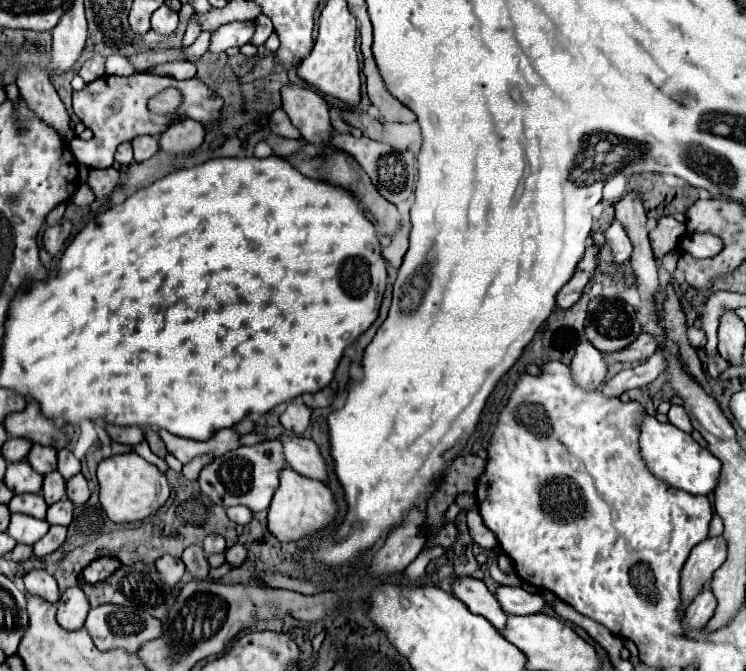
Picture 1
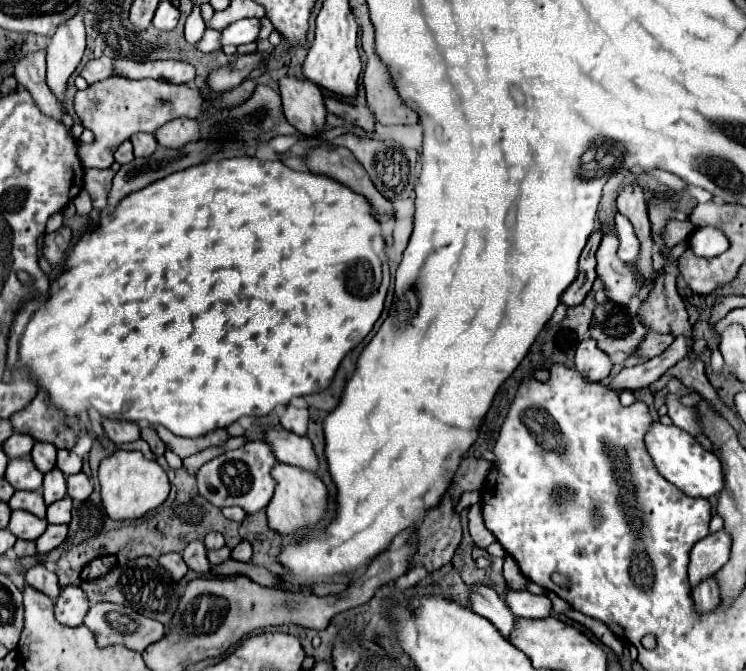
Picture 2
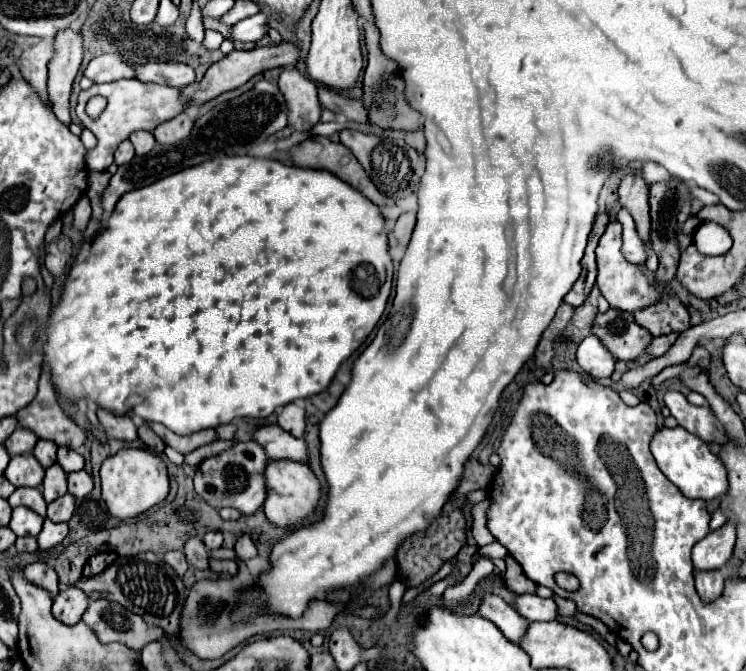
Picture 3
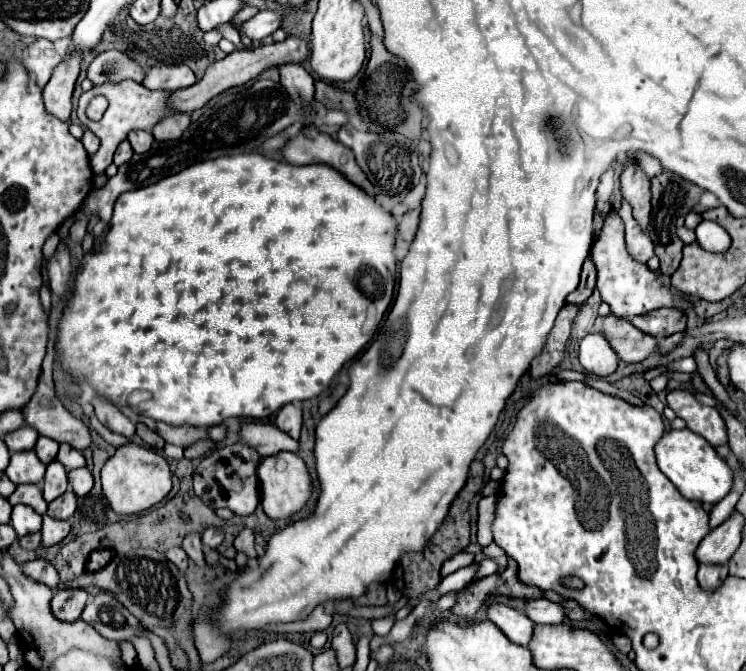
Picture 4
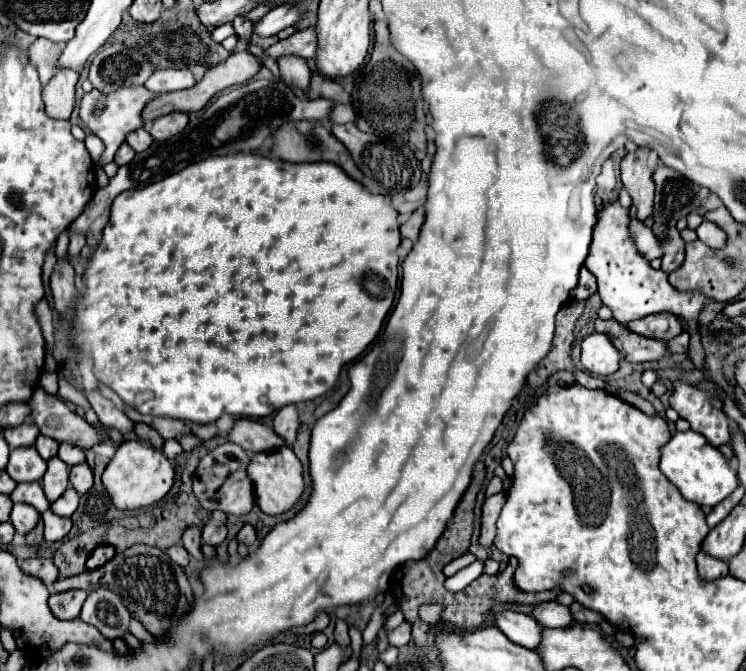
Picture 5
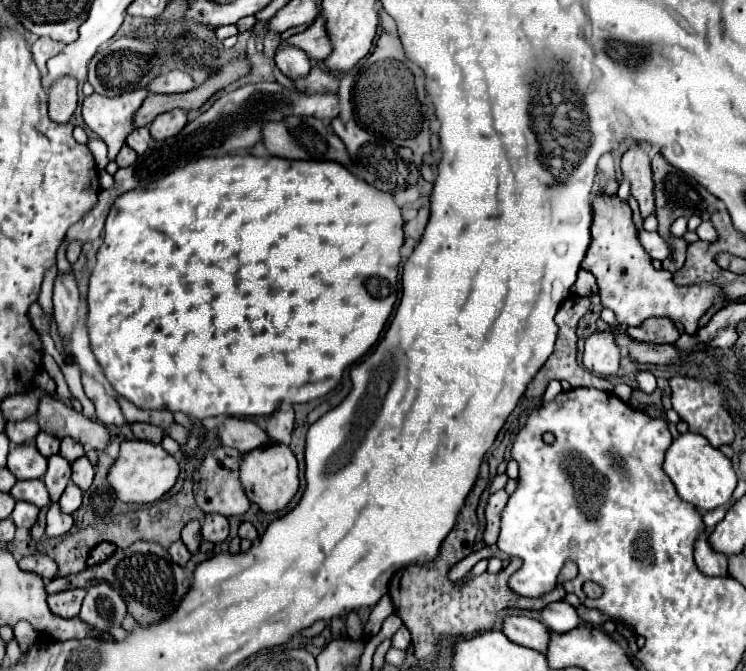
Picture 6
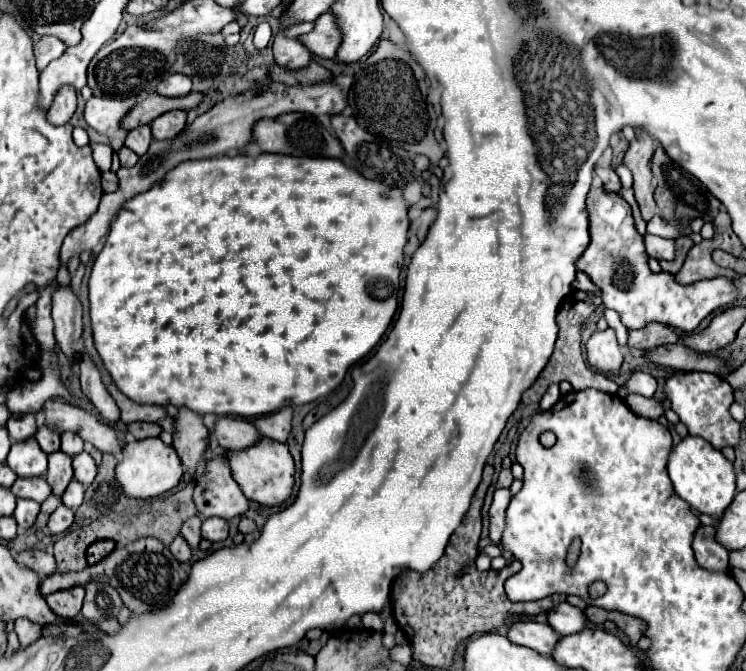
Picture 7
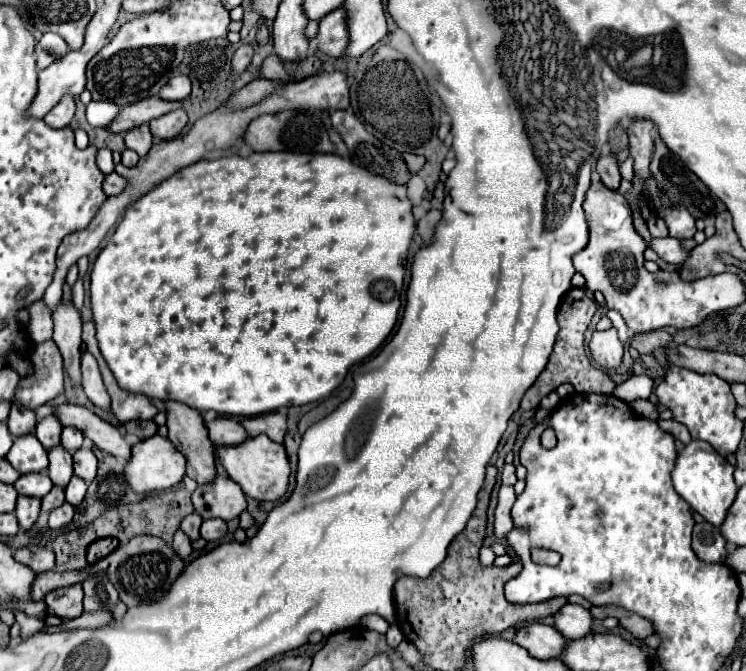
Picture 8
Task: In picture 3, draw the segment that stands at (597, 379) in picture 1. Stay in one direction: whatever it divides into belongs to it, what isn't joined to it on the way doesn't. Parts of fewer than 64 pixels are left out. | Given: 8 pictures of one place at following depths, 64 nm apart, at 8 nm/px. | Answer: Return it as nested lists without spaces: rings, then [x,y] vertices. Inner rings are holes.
[[[594,334],[582,340],[576,352],[576,360],[592,378],[608,378],[614,372],[616,364],[616,358],[608,352],[608,348],[604,348],[604,344],[600,344],[600,338]]]

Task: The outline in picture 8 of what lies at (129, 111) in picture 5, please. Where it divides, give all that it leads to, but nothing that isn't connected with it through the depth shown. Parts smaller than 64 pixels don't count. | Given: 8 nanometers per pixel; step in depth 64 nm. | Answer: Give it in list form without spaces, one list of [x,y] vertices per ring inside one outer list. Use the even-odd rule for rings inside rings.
[[[90,102],[86,106],[86,118],[92,126],[108,126],[112,122],[112,118],[116,118],[116,114],[120,112],[120,106],[112,104],[112,102]]]

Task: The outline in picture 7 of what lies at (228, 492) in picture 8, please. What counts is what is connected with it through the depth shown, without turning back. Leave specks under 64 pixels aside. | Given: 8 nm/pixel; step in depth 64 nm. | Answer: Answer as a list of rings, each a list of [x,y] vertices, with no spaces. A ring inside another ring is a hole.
[[[218,456],[208,460],[206,464],[206,472],[204,476],[196,478],[196,488],[194,488],[194,504],[198,508],[198,514],[202,518],[224,518],[224,520],[232,520],[234,516],[242,516],[248,510],[248,500],[242,494],[240,486],[234,482],[232,474],[230,474],[230,466],[226,462],[226,456]]]

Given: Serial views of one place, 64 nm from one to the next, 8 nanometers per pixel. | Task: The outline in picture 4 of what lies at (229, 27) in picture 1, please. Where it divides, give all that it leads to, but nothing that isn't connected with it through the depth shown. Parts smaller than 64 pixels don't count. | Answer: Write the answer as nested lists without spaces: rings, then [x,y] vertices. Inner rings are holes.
[[[264,10],[264,12],[258,12],[254,18],[250,18],[248,22],[244,22],[242,32],[246,36],[250,36],[252,40],[262,40],[262,38],[274,34],[282,26],[282,22],[284,22],[284,18],[280,12]]]

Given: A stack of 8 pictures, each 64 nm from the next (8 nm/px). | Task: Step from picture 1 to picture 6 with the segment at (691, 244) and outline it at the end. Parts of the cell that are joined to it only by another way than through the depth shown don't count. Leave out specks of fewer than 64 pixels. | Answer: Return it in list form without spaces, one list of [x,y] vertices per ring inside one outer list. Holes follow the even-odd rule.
[[[702,222],[696,230],[696,234],[700,236],[700,240],[706,240],[706,242],[714,242],[716,240],[716,230],[712,226],[712,222]]]

